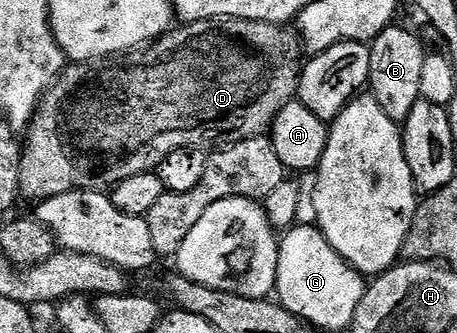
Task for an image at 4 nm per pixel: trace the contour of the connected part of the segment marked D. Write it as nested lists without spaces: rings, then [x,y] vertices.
[[[217,17],[216,19],[179,24],[177,27],[171,27],[168,32],[149,42],[145,47],[139,47],[129,53],[115,56],[113,59],[103,60],[101,63],[67,64],[53,87],[42,97],[38,110],[30,121],[29,129],[25,130],[26,141],[24,140],[22,145],[22,162],[20,163],[20,194],[25,200],[27,197],[31,203],[37,203],[77,189],[109,191],[114,188],[116,183],[128,179],[131,175],[157,170],[158,164],[168,155],[172,155],[172,151],[201,149],[207,144],[205,141],[233,143],[253,137],[267,136],[278,112],[288,102],[297,98],[303,64],[304,46],[301,36],[293,28],[252,19],[232,19],[231,17]]]

